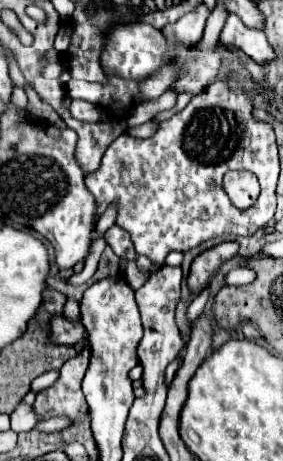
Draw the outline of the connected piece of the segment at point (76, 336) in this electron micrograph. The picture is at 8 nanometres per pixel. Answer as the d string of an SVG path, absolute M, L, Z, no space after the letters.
M62 315L52 319L52 343L78 343L86 337L82 325L66 321Z

